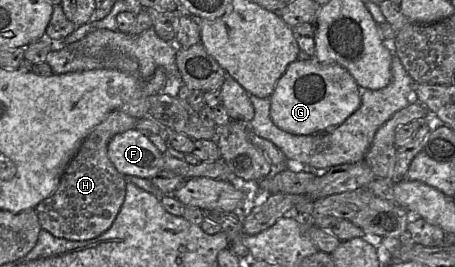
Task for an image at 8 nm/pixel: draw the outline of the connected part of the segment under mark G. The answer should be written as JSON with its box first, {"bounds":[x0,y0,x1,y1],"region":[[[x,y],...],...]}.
{"bounds":[269,58,361,135],"region":[[[316,58],[292,62],[269,98],[273,123],[296,135],[328,132],[344,123],[361,105],[360,87],[350,72],[339,64],[321,64]]]}

